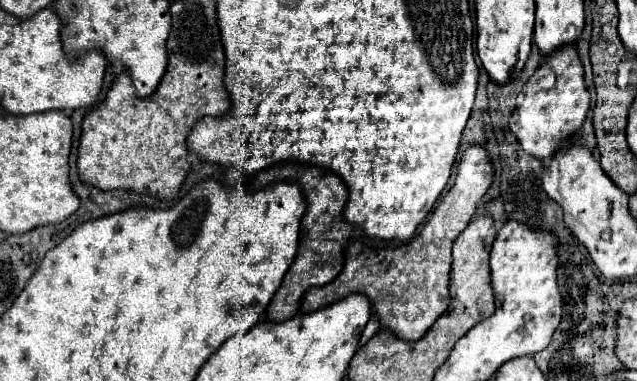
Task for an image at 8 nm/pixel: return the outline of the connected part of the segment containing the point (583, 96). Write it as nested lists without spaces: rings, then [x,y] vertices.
[[[575,44],[561,46],[559,50],[545,56],[543,64],[551,64],[551,70],[557,76],[557,82],[549,90],[539,90],[535,94],[519,94],[517,108],[511,114],[509,128],[519,138],[523,150],[539,160],[549,160],[551,154],[565,144],[583,124],[585,114],[589,110],[589,94],[583,84],[583,64],[579,60]]]

